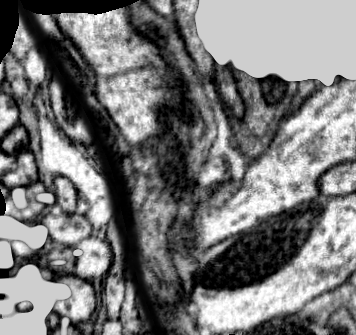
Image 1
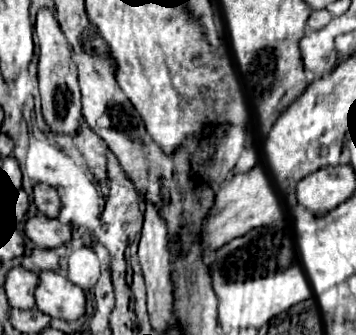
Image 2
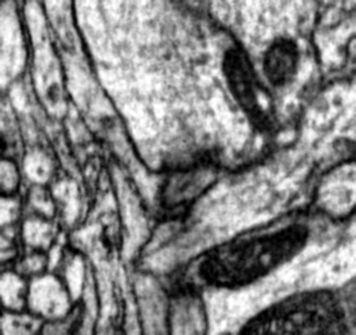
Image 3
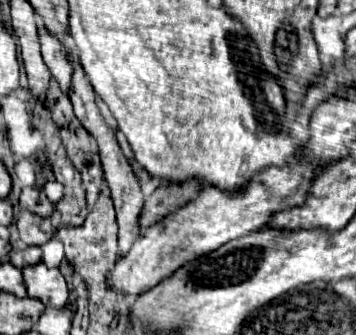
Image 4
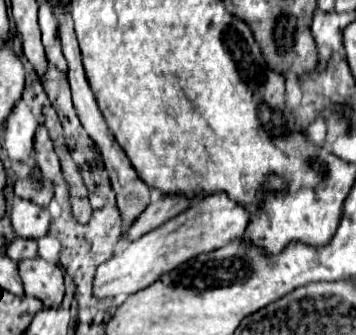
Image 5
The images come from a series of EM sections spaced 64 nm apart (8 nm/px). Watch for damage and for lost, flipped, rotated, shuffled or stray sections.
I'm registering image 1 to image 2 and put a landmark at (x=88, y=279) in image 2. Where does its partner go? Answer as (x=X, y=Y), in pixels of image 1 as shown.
(x=97, y=273)

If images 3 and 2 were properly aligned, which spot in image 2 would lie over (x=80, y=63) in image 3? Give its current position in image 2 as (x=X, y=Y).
(x=91, y=63)

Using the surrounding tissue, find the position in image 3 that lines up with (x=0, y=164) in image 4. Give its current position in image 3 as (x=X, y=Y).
(x=8, y=161)

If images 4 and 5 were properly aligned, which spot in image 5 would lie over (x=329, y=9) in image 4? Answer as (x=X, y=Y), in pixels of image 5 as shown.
(x=330, y=6)

